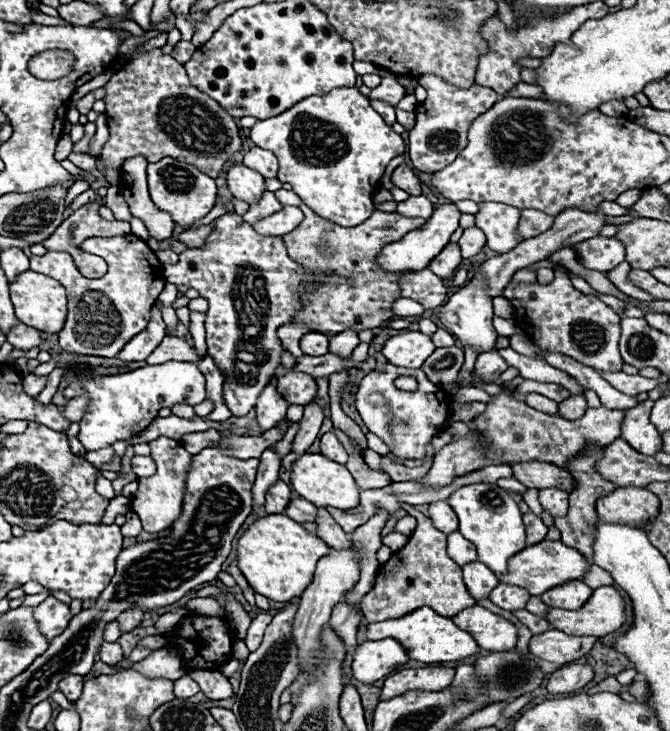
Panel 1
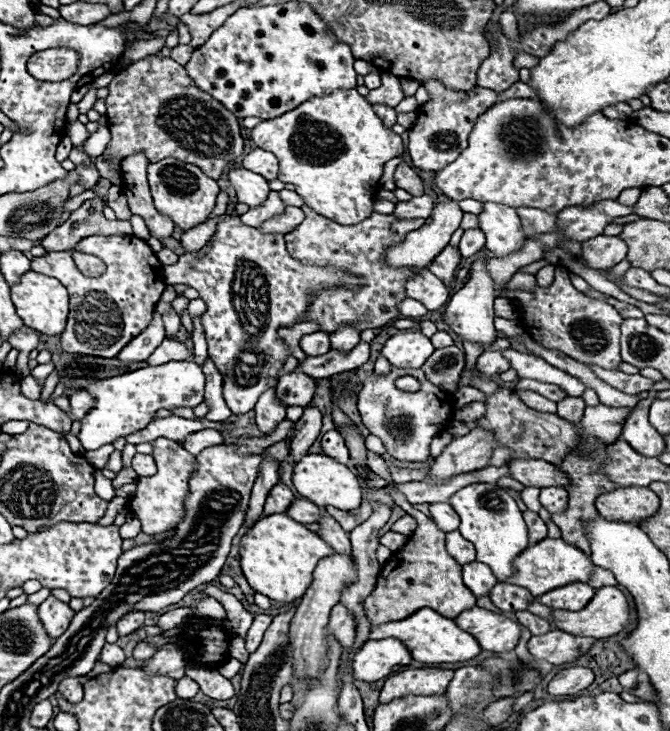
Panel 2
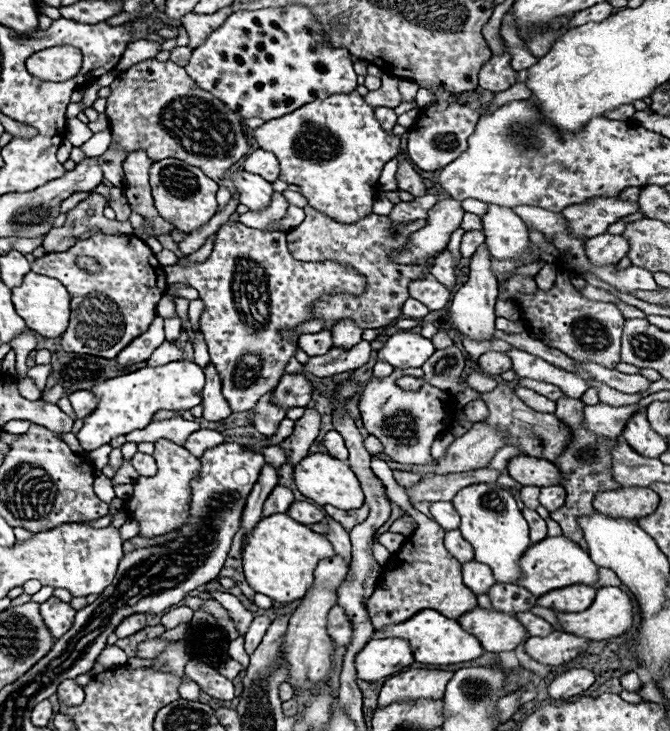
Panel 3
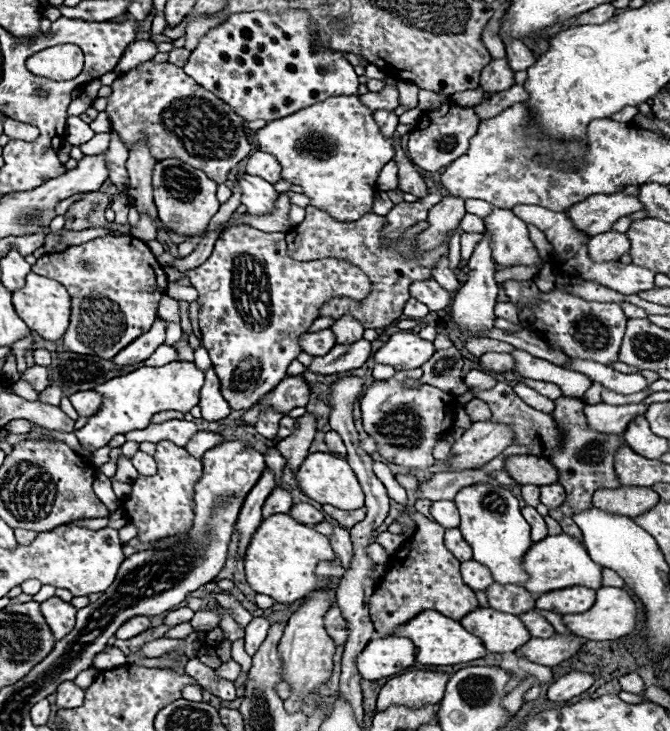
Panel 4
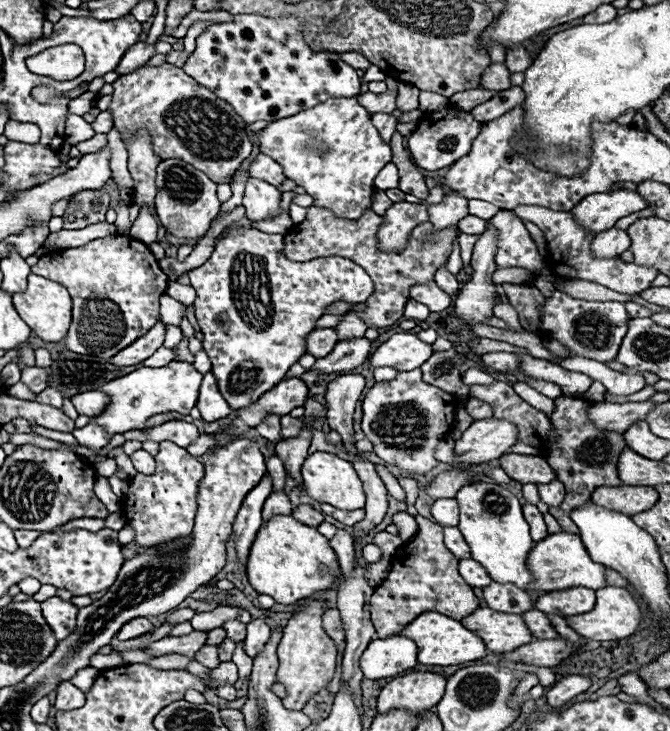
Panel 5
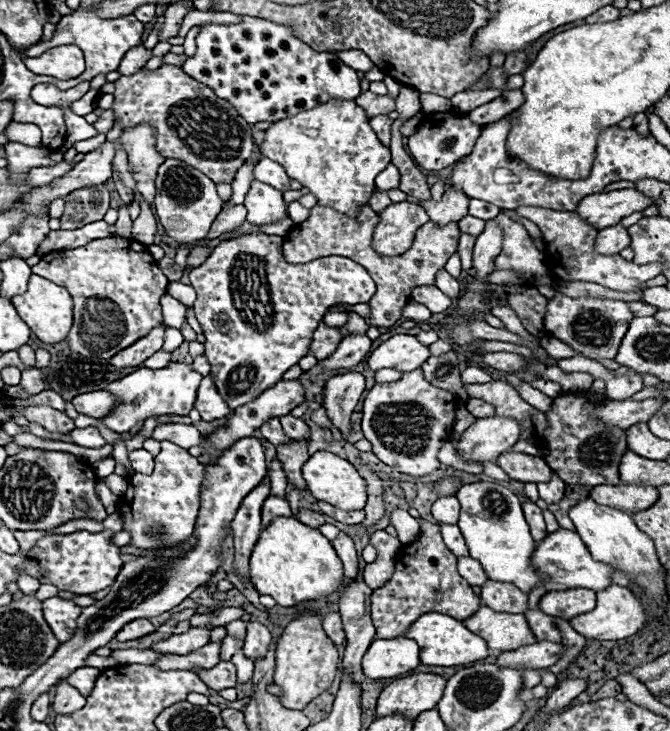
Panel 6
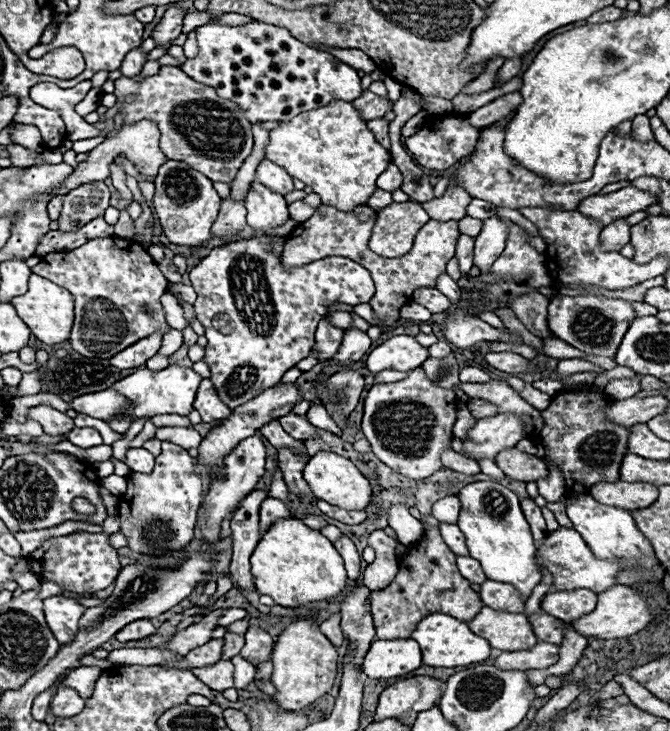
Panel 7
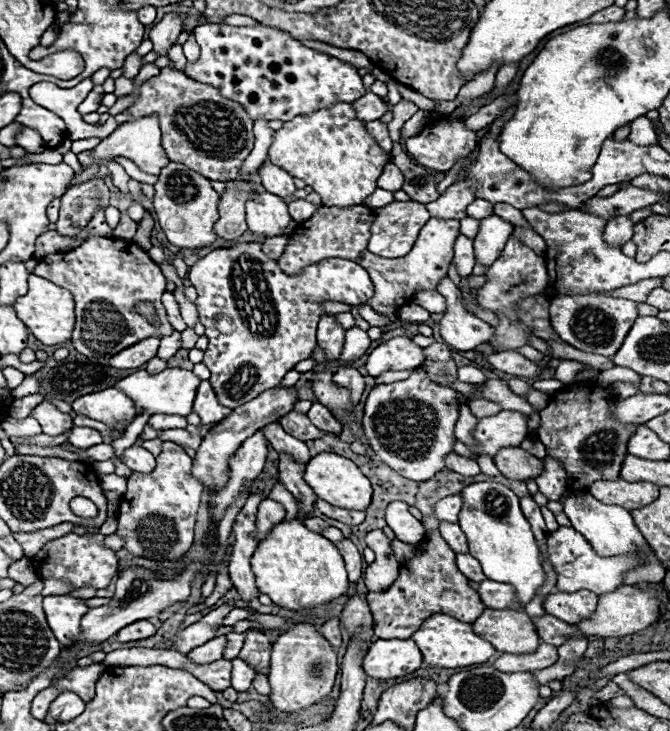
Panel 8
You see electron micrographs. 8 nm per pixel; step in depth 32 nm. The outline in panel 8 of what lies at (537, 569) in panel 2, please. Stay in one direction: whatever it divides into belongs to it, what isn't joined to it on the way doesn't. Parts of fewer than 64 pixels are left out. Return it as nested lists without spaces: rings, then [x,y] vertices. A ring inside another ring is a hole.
[[[560,526],[558,530],[550,532],[546,538],[546,554],[552,564],[552,570],[556,572],[556,586],[558,592],[576,592],[576,590],[590,590],[596,594],[612,592],[614,588],[622,586],[622,574],[640,566],[640,558],[636,556],[610,556],[602,558],[598,556],[592,546],[584,540],[582,534],[578,534],[574,528]]]

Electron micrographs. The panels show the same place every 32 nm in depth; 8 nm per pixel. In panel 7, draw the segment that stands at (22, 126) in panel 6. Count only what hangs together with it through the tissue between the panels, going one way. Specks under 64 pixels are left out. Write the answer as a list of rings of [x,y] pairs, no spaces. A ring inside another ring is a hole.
[[[19,123],[11,124],[11,139],[14,143],[20,144],[31,150],[43,152],[42,137],[39,130],[32,125],[25,125]]]

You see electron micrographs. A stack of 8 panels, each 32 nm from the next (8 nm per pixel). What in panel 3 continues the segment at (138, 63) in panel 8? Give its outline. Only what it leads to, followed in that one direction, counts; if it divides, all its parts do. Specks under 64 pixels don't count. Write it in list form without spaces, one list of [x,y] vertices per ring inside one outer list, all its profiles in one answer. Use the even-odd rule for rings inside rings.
[[[136,40],[136,42],[128,44],[122,60],[116,66],[116,72],[128,70],[130,66],[134,66],[134,64],[138,64],[142,60],[154,58],[160,52],[160,46],[162,46],[162,42],[154,42],[154,40]]]

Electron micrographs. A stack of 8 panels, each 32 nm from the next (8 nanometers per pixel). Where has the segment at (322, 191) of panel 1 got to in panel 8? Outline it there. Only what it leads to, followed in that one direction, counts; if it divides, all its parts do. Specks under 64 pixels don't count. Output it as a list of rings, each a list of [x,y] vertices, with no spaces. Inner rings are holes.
[[[338,102],[330,108],[296,116],[274,130],[268,160],[312,186],[322,196],[322,204],[350,208],[364,204],[376,190],[376,180],[390,162],[390,156],[372,140],[366,126],[356,118],[352,104]]]

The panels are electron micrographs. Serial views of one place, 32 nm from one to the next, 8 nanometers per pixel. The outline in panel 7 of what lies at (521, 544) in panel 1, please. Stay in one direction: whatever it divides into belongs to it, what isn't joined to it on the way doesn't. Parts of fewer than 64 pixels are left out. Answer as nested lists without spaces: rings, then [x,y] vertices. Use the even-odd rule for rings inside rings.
[[[474,482],[466,484],[458,498],[462,512],[458,526],[466,536],[470,556],[482,564],[484,574],[490,580],[514,584],[524,598],[542,582],[542,572],[536,564],[536,544],[528,522],[524,520],[518,496],[498,482]]]

